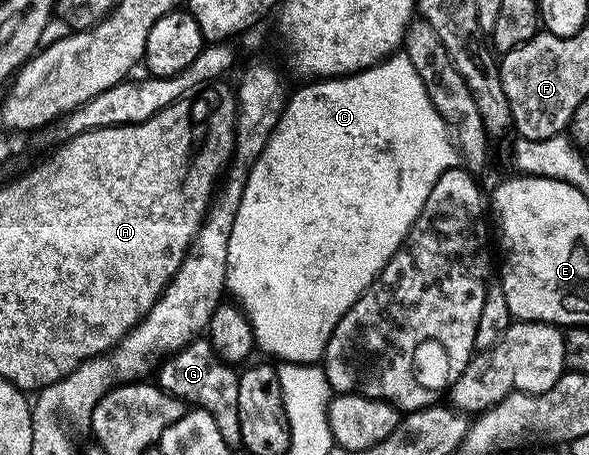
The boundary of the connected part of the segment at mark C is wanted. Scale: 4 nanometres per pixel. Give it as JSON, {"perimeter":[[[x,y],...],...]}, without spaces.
{"perimeter":[[[397,51],[384,61],[371,65],[361,73],[352,73],[349,77],[316,79],[304,86],[296,94],[289,96],[280,112],[278,123],[258,159],[252,164],[250,175],[246,179],[246,191],[242,191],[242,203],[238,203],[238,215],[234,215],[234,231],[230,231],[230,243],[226,251],[226,289],[231,300],[244,313],[259,352],[269,353],[277,357],[277,362],[290,364],[317,364],[323,358],[326,347],[330,343],[330,335],[334,327],[354,307],[354,303],[372,286],[380,276],[386,263],[400,250],[400,244],[406,239],[414,219],[426,203],[434,183],[448,169],[457,164],[458,154],[448,135],[446,123],[426,95],[426,87],[422,87],[422,79],[418,79],[418,71],[414,71],[414,63],[410,63],[407,52]]]}

